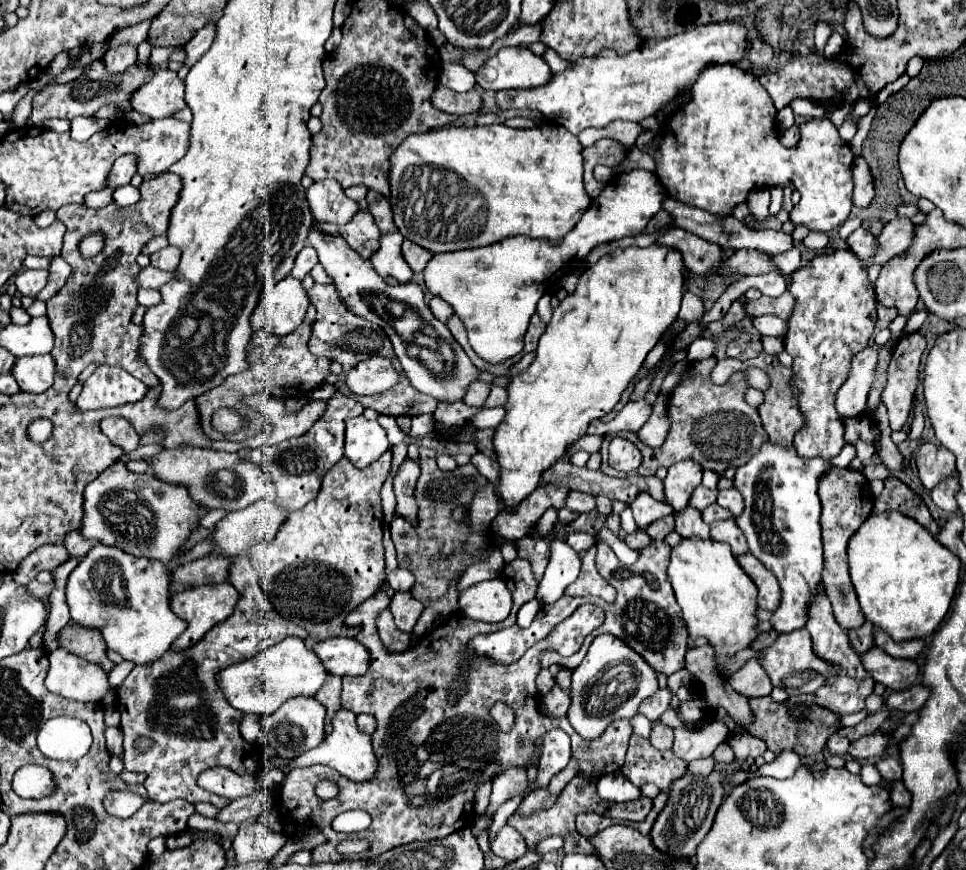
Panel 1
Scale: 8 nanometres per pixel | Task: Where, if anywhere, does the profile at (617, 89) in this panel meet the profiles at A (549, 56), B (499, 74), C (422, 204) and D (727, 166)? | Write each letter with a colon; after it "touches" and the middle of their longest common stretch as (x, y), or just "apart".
A: touches (562, 70)
B: touches (526, 88)
C: touches (564, 127)
D: touches (707, 67)

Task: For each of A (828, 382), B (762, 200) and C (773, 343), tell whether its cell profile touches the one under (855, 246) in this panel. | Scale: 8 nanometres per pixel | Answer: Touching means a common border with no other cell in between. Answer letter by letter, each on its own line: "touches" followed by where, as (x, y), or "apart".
A: touches (854, 254)
B: apart
C: apart

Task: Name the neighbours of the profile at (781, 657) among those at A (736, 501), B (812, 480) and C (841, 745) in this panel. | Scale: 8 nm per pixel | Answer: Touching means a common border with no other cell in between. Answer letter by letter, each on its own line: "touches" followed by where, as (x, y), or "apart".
A: apart
B: touches (793, 630)
C: apart

